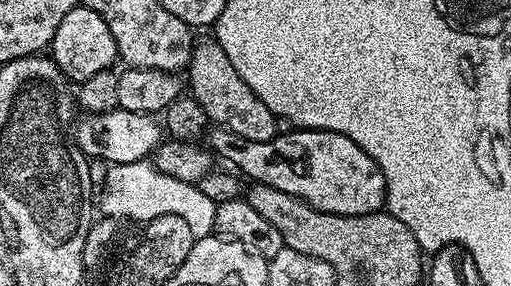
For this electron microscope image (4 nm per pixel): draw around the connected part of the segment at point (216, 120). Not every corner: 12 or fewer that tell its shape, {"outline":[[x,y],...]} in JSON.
{"outline":[[217,40],[195,41],[188,90],[215,127],[272,140],[278,115]]}

